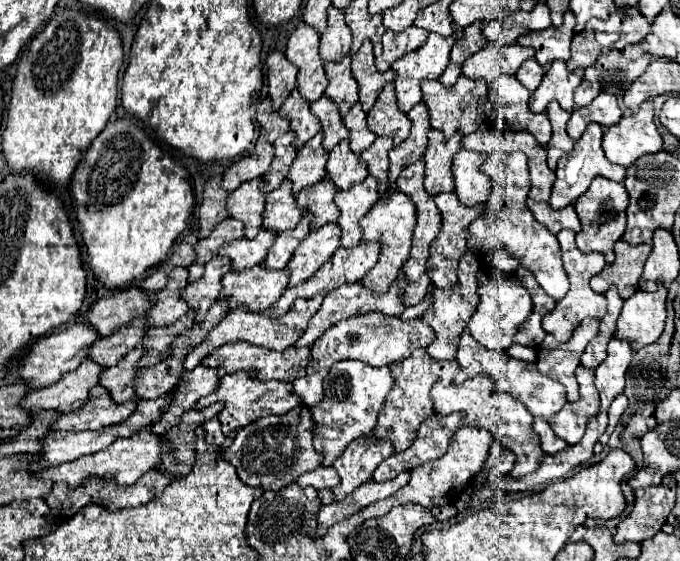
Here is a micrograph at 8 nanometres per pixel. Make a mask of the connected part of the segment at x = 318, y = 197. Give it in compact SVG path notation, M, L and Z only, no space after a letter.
M329 178L317 182L315 186L307 186L307 190L301 190L297 204L307 206L307 210L313 214L311 228L321 228L323 224L335 222L339 218L339 208L333 202L335 194L335 184L329 182Z

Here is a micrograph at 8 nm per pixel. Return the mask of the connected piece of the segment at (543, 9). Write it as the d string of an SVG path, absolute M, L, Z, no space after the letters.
M539 2L531 12L523 12L523 22L527 24L527 30L543 30L551 26L547 4Z

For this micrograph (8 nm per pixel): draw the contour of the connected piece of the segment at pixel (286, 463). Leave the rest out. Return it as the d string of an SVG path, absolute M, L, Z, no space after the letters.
M299 406L287 414L271 414L257 418L251 426L237 432L233 444L223 450L223 458L237 468L239 478L249 486L263 486L265 490L281 490L295 482L301 474L321 466L323 454L313 448L313 414L307 406Z

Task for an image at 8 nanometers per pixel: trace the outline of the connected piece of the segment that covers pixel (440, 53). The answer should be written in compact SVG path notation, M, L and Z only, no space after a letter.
M457 28L453 36L429 34L419 50L405 54L393 64L393 70L397 72L397 104L403 112L409 112L417 102L421 102L421 80L437 80L449 66L449 50L463 36L463 30L465 28Z

